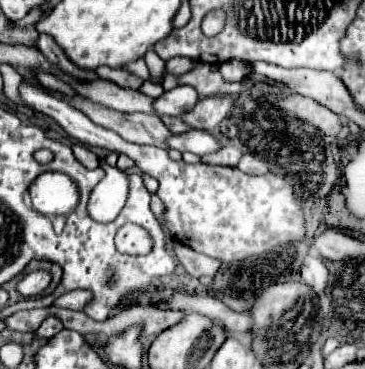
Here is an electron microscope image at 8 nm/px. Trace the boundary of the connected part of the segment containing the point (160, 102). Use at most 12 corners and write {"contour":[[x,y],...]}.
{"contour":[[181,85],[157,97],[159,117],[181,117],[199,101],[197,91]]}

